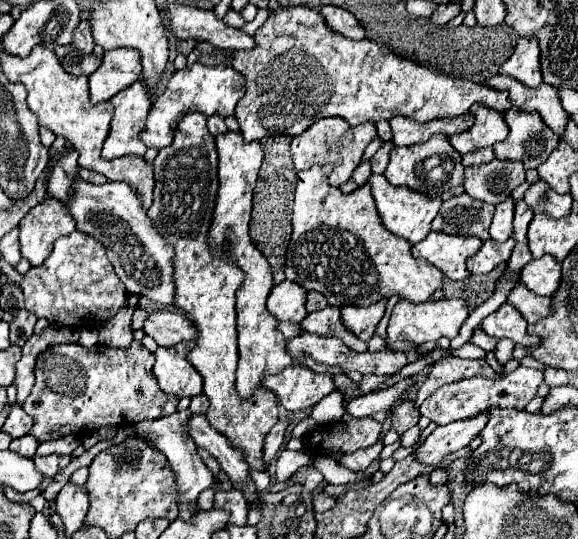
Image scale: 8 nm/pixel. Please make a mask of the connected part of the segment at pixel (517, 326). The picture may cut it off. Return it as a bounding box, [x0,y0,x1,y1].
[482,302,540,348]

